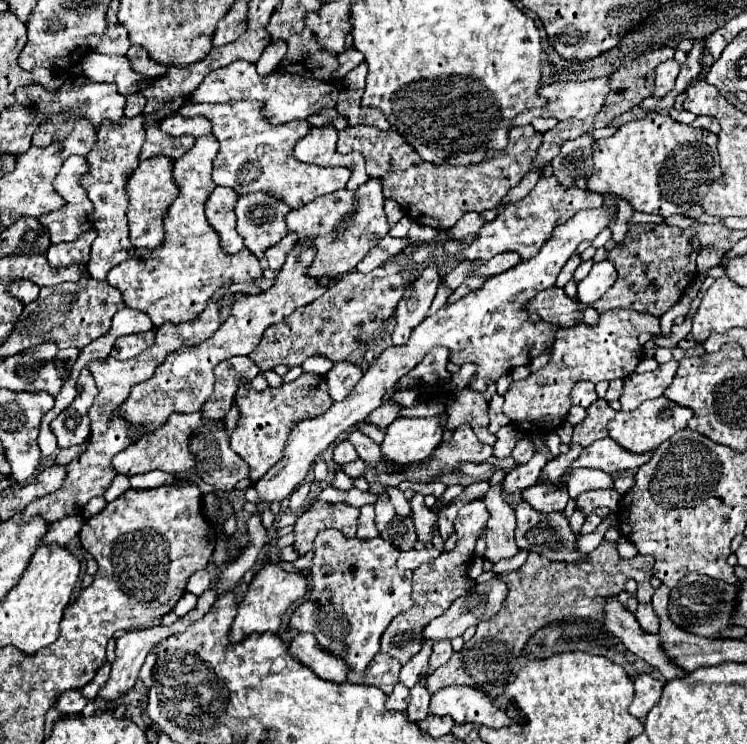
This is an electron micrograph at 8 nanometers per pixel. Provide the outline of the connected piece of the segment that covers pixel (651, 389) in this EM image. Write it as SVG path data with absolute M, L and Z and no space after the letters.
M670 361L658 365L658 369L650 373L632 373L624 379L624 389L620 395L620 403L624 411L636 409L640 403L648 399L660 397L672 383L678 369L678 361Z

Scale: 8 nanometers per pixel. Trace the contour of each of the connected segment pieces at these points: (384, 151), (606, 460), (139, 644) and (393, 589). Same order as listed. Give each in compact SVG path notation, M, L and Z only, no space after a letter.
M532 125L512 127L508 145L500 153L488 153L486 161L470 167L452 167L452 165L428 165L420 161L420 155L396 133L380 131L376 127L346 127L338 133L338 151L350 153L360 151L366 159L366 171L372 171L384 185L384 197L394 199L412 221L420 225L430 225L438 231L450 229L456 221L468 213L482 213L500 205L502 197L516 187L522 177L528 173L536 151L542 143L542 135L534 131Z
M604 437L588 447L582 449L582 453L578 455L578 459L572 463L572 467L562 473L558 487L566 487L568 483L568 473L576 467L588 467L588 469L600 469L604 473L616 475L620 471L628 471L628 469L638 469L640 465L644 465L650 459L650 453L628 453L626 449L622 449L614 439Z
M174 625L172 627L152 627L146 631L136 631L136 633L126 633L120 639L116 639L116 659L112 663L112 671L110 671L110 679L106 681L106 685L100 689L98 697L94 699L96 707L102 701L114 701L120 695L128 693L136 679L138 679L138 671L144 665L146 655L166 637L170 637L174 633Z
M338 529L318 533L310 569L308 601L302 603L290 627L312 633L320 647L338 655L348 669L364 671L380 649L380 637L390 621L412 607L412 571L396 567L398 551L380 537L362 541L348 539Z

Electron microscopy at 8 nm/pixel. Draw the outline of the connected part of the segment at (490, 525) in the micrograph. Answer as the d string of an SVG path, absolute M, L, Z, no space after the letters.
M500 485L488 489L484 503L488 507L490 519L486 523L486 545L488 547L482 559L490 563L498 563L500 559L510 559L518 551L514 543L514 527L516 527L514 509L502 499Z

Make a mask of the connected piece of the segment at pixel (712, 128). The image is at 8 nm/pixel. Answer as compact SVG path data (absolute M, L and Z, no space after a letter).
M696 117L692 121L692 127L698 127L698 129L706 129L710 133L718 133L720 131L720 125L714 117Z

